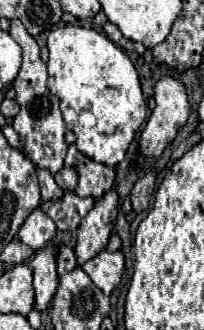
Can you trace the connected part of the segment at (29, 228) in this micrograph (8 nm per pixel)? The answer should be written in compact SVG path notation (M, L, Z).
M34 210L26 222L22 224L18 238L20 242L28 244L34 250L40 250L42 246L46 246L52 238L56 236L56 226L50 218L46 218L46 214L42 214L42 210Z

